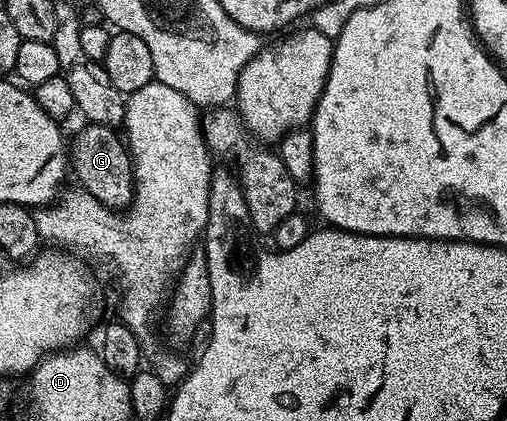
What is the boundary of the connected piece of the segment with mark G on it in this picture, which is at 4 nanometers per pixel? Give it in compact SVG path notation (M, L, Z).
M84 124L84 129L69 145L69 163L73 168L73 177L93 199L105 207L123 211L135 200L135 177L132 169L131 154L124 138L114 128L97 124Z

